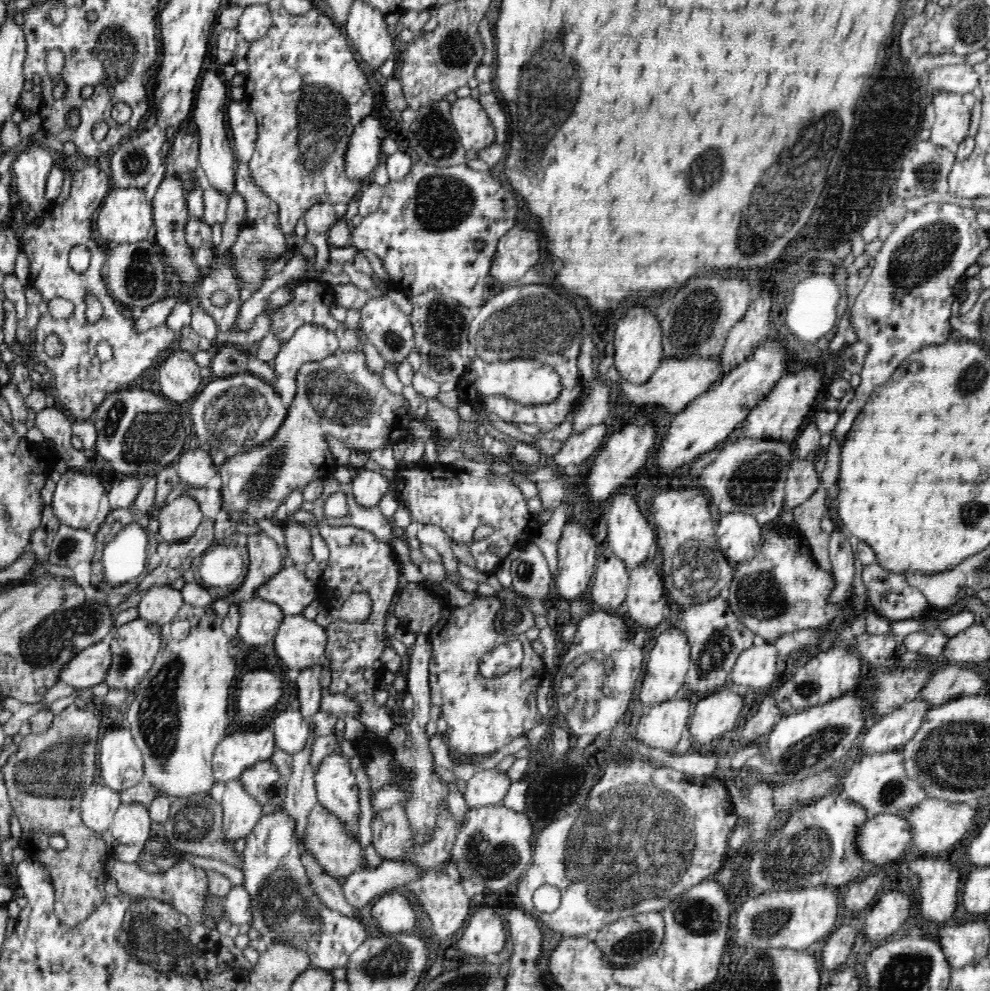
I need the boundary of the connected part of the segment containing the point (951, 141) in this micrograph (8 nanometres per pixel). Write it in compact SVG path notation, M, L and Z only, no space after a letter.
M936 91L932 104L935 123L929 140L954 153L968 135L971 111L964 105L963 95L949 91Z

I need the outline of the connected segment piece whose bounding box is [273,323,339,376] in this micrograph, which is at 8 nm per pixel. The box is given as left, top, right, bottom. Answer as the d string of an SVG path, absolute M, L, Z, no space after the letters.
M301 325L286 344L281 343L280 351L274 358L277 374L296 376L305 362L319 361L336 352L339 346L337 336L328 328L320 325Z

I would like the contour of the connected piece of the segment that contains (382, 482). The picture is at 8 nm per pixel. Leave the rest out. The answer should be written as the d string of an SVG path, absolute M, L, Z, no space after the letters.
M369 470L357 472L357 476L350 482L356 502L363 506L378 507L379 500L388 490L387 478L381 473Z

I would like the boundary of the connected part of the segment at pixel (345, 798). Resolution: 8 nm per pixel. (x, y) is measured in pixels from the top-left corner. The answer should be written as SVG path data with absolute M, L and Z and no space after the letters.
M340 750L334 751L318 765L315 789L317 802L336 816L341 828L349 832L351 840L359 840L358 815L361 811L358 784L348 758Z

